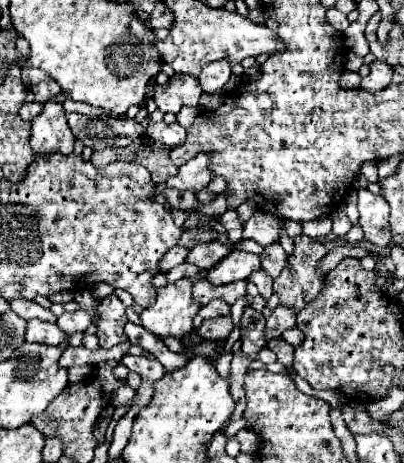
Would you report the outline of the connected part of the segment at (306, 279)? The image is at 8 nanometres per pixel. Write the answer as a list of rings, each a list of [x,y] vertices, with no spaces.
[[[306,235],[294,237],[294,253],[274,279],[274,293],[280,297],[280,305],[302,311],[322,291],[322,277],[316,273],[316,263],[326,255],[326,247]]]

